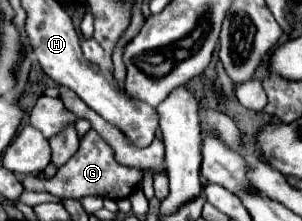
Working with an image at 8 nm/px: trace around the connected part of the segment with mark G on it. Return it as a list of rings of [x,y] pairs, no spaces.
[[[93,130],[81,138],[79,150],[69,158],[69,162],[57,170],[57,174],[51,180],[27,176],[23,180],[25,190],[37,190],[37,192],[49,192],[57,198],[83,198],[83,196],[105,196],[105,198],[127,198],[137,184],[141,182],[141,172],[137,168],[123,166],[115,160],[113,148]]]

